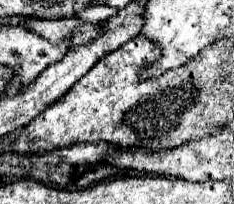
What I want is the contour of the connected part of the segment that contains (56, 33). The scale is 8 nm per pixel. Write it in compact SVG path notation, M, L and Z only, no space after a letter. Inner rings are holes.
M61 18L61 20L33 20L25 22L27 26L33 26L33 30L41 30L45 38L65 38L69 30L81 26L81 20L77 18Z

